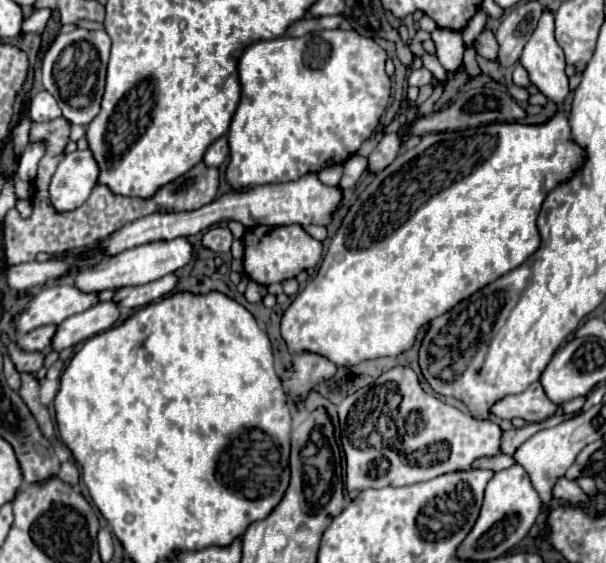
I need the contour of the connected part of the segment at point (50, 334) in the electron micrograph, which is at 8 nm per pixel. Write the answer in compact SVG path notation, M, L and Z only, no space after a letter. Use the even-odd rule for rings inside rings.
M54 324L40 326L40 328L36 328L36 330L32 330L32 332L24 334L24 336L20 336L20 338L16 340L16 344L18 344L22 350L28 350L28 352L32 352L32 350L40 350L40 352L42 352L46 346L50 346L50 342L52 342L56 330L58 330L58 328L56 328Z

